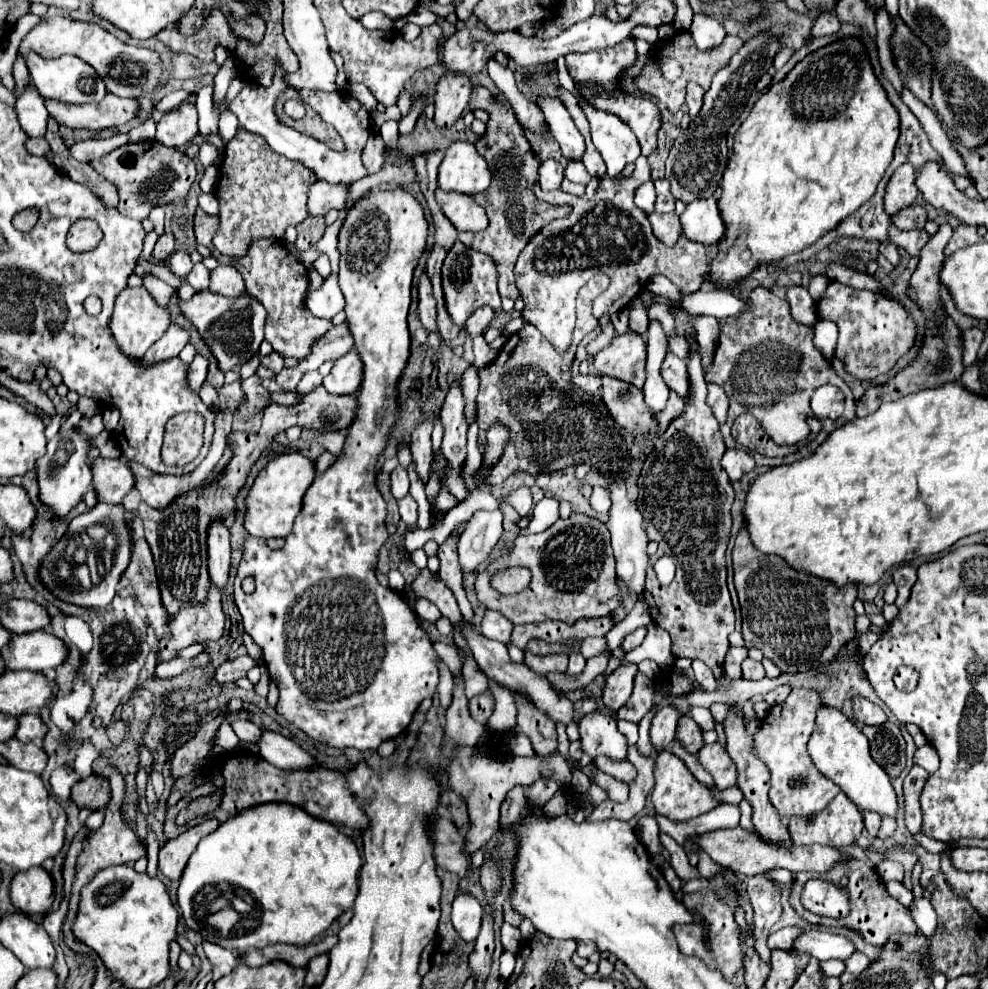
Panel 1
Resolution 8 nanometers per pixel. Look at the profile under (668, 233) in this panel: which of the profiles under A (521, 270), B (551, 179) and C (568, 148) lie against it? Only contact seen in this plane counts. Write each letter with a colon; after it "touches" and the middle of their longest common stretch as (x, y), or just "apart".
A: touches (657, 236)
B: apart
C: apart

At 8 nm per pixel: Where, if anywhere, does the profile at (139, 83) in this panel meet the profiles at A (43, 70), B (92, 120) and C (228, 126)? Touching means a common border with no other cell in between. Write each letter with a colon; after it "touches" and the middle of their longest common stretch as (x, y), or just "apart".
A: touches (77, 57)
B: touches (121, 96)
C: apart

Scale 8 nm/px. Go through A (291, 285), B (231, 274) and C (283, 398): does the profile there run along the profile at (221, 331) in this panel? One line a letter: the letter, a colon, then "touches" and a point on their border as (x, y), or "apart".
A: touches (263, 307)
B: touches (225, 294)
C: apart

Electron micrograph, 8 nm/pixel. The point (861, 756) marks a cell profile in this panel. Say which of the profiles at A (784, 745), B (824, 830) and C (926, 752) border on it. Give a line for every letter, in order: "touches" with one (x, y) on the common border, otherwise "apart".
A: touches (811, 757)
B: touches (851, 800)
C: apart

